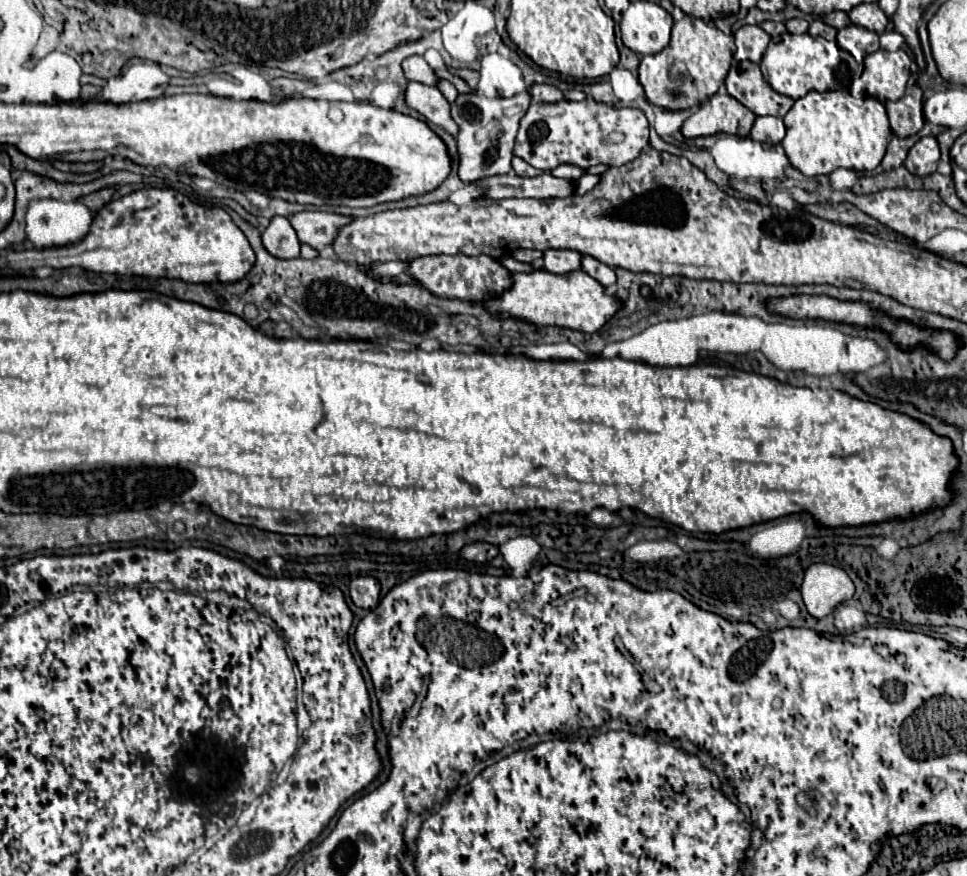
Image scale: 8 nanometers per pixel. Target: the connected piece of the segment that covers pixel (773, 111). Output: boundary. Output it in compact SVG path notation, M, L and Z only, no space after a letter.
M735 61L725 79L727 93L743 103L755 115L785 117L793 107L793 99L779 95L763 79L759 65L751 61Z

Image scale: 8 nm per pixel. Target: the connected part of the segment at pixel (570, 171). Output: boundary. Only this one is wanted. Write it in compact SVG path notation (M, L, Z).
M562 164L551 171L551 174L555 177L574 180L586 174L586 170L574 165Z

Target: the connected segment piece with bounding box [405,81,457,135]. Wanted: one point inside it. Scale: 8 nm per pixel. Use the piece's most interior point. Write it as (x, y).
(429, 101)

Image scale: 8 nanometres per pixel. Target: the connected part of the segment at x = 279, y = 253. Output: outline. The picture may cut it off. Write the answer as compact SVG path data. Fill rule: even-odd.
M273 217L269 227L261 235L265 249L279 259L297 259L301 243L295 235L295 229L285 217Z

